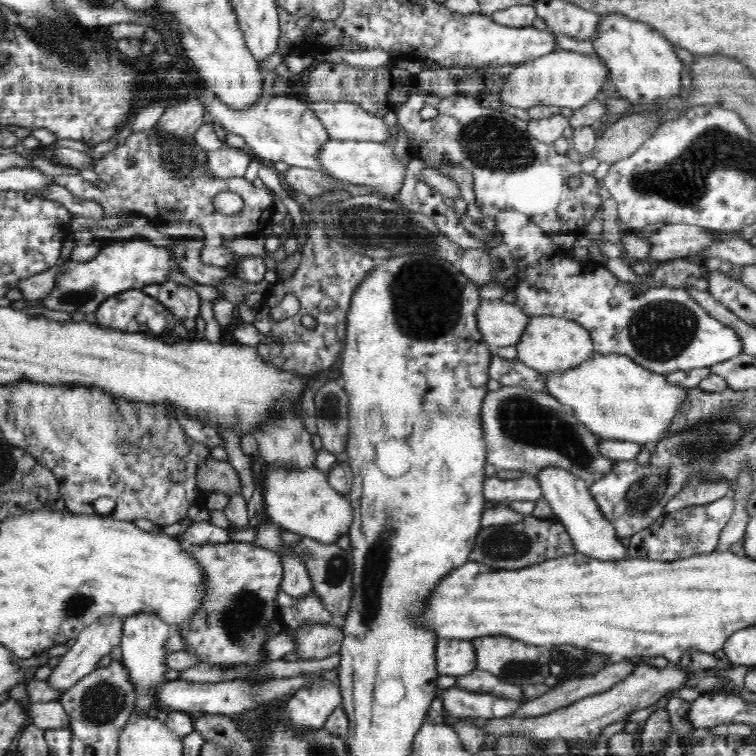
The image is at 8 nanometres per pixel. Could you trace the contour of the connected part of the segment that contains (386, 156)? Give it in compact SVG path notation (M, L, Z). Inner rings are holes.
M329 138L318 150L316 160L332 178L352 185L375 186L384 199L396 200L407 174L407 168L394 155L394 147L380 142Z

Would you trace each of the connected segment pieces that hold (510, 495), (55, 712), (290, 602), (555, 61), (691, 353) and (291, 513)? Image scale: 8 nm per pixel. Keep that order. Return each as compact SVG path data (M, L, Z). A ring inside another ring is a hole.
M528 474L516 480L500 480L497 476L486 477L483 493L486 501L537 501L542 498L542 491L536 477Z
M58 700L28 702L25 705L25 710L29 716L30 723L44 732L61 727L69 728L69 717Z
M280 591L276 604L278 620L291 630L298 630L304 624L334 624L335 621L335 616L326 611L313 592L302 598L293 598Z
M556 50L531 61L515 65L508 75L502 90L502 103L516 106L525 111L534 106L558 106L572 109L583 108L588 102L595 101L608 80L608 67L598 55Z
M514 209L501 212L498 217L498 226L501 236L495 245L488 249L479 249L486 250L491 259L498 264L495 269L496 275L491 283L504 286L507 292L514 292L515 304L519 305L524 314L530 316L550 313L582 324L591 333L595 352L627 353L632 360L643 365L650 372L660 375L670 374L676 370L686 372L696 368L710 367L712 364L743 354L742 339L735 329L724 324L718 317L711 316L682 287L661 286L640 293L632 287L631 283L617 279L602 264L594 266L594 270L586 270L584 263L579 263L576 258L566 257L548 234L544 234L541 225Z
M306 465L306 470L268 470L264 482L263 504L266 517L282 525L294 534L315 537L320 541L338 542L344 534L349 534L353 508L348 497L330 486L328 477L315 465Z

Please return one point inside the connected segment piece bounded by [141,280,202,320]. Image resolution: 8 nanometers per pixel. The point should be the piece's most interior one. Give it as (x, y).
(182, 301)

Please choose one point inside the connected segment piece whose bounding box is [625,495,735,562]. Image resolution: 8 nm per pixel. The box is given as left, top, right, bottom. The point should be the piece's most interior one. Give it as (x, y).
(693, 530)

